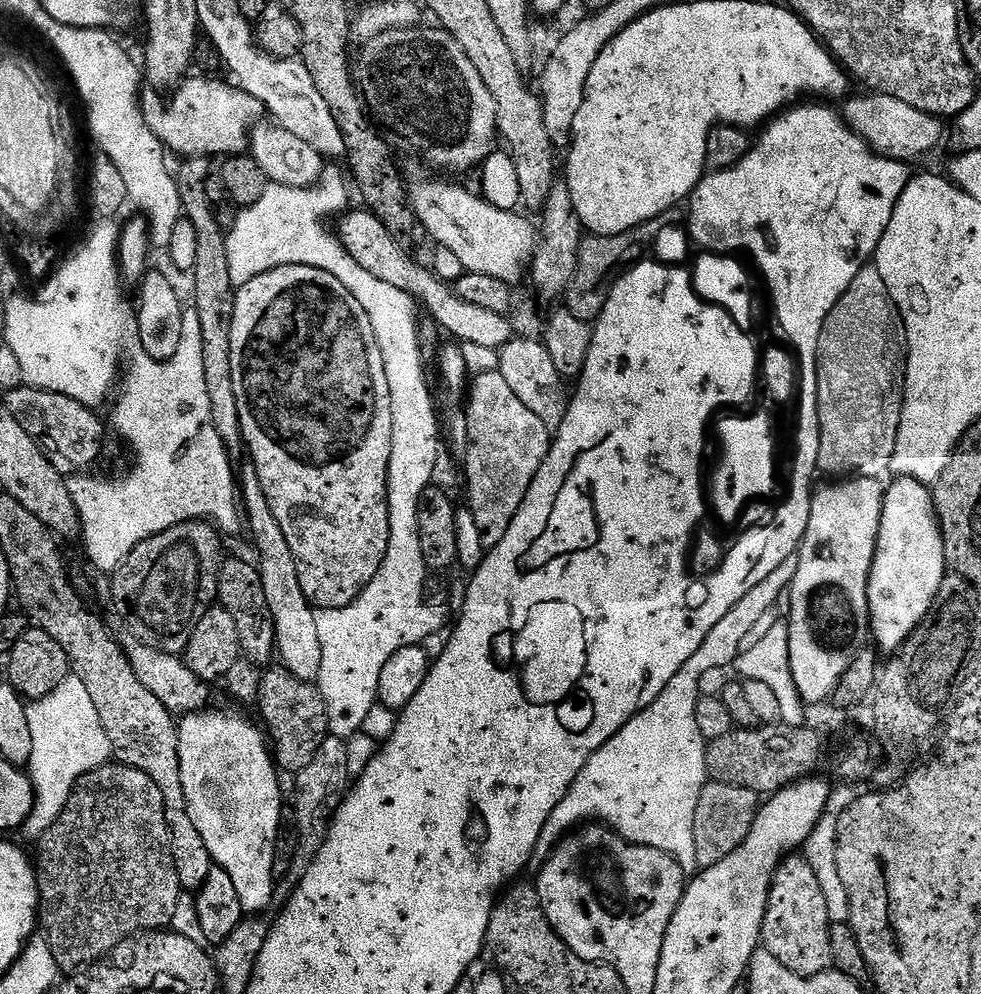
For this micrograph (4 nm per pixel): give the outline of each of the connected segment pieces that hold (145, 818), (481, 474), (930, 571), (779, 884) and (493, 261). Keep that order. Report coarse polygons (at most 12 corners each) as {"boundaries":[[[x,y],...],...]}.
{"boundaries":[[[103,764],[35,848],[61,973],[167,929],[162,790]],[[500,371],[466,392],[467,507],[502,542],[553,433]],[[929,485],[884,488],[868,579],[870,636],[888,654],[942,586]],[[803,855],[776,873],[762,944],[786,970],[833,967],[826,894]],[[444,180],[410,188],[417,221],[465,272],[509,286],[538,232]]]}

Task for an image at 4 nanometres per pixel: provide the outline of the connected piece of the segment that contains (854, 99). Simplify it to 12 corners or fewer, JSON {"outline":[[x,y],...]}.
{"outline":[[875,90],[842,115],[880,156],[912,162],[945,139],[930,112]]}

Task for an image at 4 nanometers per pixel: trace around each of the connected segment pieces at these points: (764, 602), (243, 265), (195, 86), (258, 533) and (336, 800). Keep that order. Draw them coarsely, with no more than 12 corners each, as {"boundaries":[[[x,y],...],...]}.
{"boundaries":[[[796,556],[586,762],[580,816],[697,871],[702,674],[782,612]],[[340,172],[269,183],[227,229],[233,284],[321,268],[366,310],[390,386],[393,470],[436,468],[418,305],[324,225]],[[181,79],[144,117],[169,153],[227,158],[249,147],[258,98]],[[251,462],[239,469],[275,655],[294,678],[322,664],[316,612]],[[334,735],[295,777],[296,837],[274,888],[287,904],[350,788]]]}

